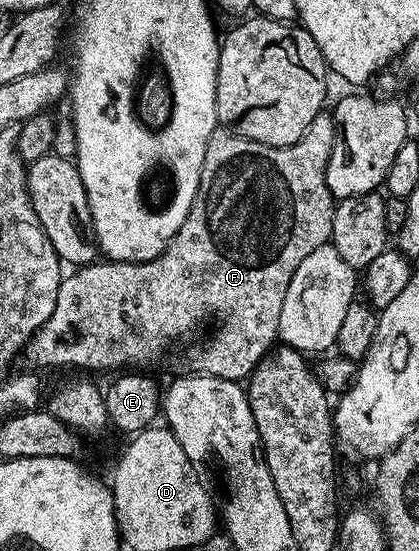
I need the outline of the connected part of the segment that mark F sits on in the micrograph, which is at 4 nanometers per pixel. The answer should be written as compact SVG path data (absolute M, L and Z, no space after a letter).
M322 111L314 115L310 127L294 144L286 147L270 147L262 143L254 143L250 139L240 137L227 127L218 127L210 135L206 143L206 155L200 158L200 178L198 179L198 191L192 198L192 206L176 234L168 240L168 246L160 252L158 257L149 261L110 261L97 260L91 265L79 266L75 271L69 272L63 278L58 287L58 299L54 311L50 317L42 323L35 335L28 341L22 350L22 357L29 361L29 366L37 370L64 369L67 365L73 365L76 371L88 371L84 369L118 369L124 371L129 367L144 367L151 361L156 361L163 355L164 349L168 349L179 337L192 333L203 321L213 321L216 326L212 334L193 351L188 357L188 369L194 373L205 373L218 379L230 379L243 382L251 377L256 370L256 364L263 357L267 357L270 350L277 344L280 332L280 320L282 319L282 303L286 303L286 287L290 287L290 279L294 279L294 271L298 271L298 263L310 255L318 247L329 244L332 239L334 227L334 211L338 201L332 196L330 187L326 187L326 163L330 159L333 149L336 148L338 134L336 132L336 118L331 112Z

